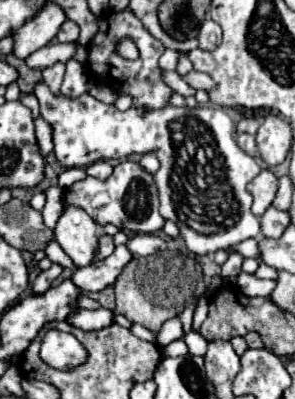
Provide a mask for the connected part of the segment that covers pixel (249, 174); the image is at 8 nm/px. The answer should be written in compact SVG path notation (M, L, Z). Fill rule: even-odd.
M38 83L36 93L40 101L42 117L52 127L54 155L64 167L88 167L100 159L124 159L132 153L154 153L160 161L160 169L154 173L154 183L160 197L160 215L180 229L188 251L194 255L208 255L218 249L230 249L240 241L260 235L260 217L250 213L252 195L246 185L260 173L260 165L254 157L246 155L234 139L234 123L220 107L174 107L166 105L162 109L130 107L128 111L118 111L116 105L106 105L92 95L80 95L78 99L64 99L52 95L44 83Z

